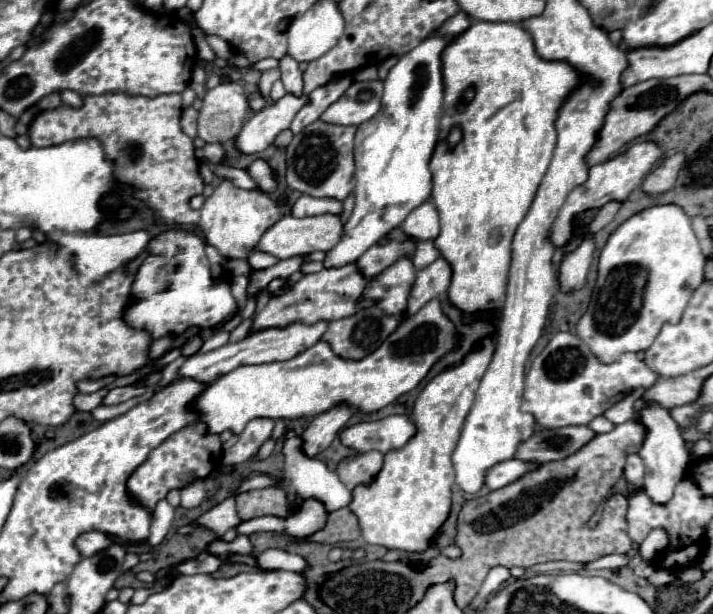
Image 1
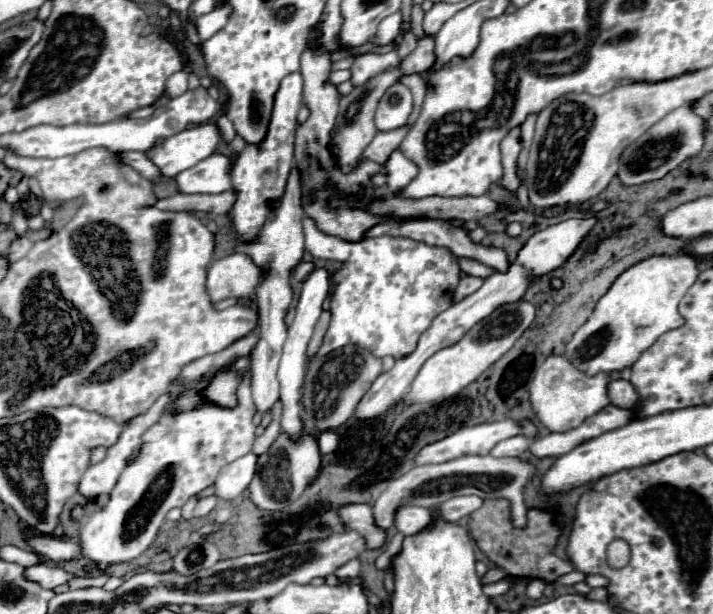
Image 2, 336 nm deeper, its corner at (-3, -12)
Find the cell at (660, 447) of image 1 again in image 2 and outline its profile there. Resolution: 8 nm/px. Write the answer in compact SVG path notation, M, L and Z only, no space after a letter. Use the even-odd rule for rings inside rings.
M610 380L608 398L618 408L634 408L638 402L638 394L628 380Z

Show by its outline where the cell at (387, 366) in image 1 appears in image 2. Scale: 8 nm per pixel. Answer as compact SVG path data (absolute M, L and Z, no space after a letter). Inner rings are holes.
M528 300L504 304L498 310L494 310L486 320L478 322L458 344L448 346L426 360L426 364L418 372L416 380L412 382L412 388L406 394L404 402L406 404L424 404L424 402L450 398L450 396L458 394L462 388L466 388L470 382L474 382L490 364L494 364L502 354L506 354L514 346L514 342L522 336L522 332L532 324L534 312L536 310Z

